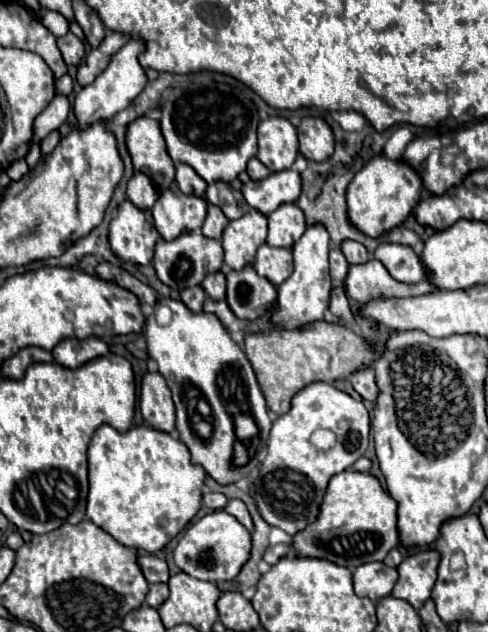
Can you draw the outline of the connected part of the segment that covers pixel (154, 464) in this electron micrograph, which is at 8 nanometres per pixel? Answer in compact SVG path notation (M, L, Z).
M109 424L95 430L89 444L87 518L117 542L149 554L171 542L199 512L205 470L191 464L187 446L147 424L117 432Z

